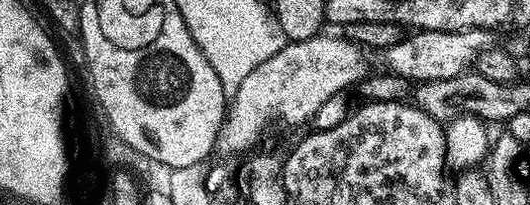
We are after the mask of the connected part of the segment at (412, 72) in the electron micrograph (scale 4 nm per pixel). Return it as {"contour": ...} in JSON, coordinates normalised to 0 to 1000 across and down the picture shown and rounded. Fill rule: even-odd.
{"contour":[[[911,132],[885,151],[787,151],[772,180],[757,180],[749,210],[721,254],[721,288],[734,351],[755,366],[779,410],[804,395],[842,395],[842,376],[864,376],[896,312],[900,283],[930,244],[930,156]]]}

